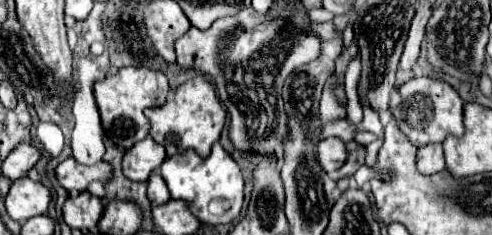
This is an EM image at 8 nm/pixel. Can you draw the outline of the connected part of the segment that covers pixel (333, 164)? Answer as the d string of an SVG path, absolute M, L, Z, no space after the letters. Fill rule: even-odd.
M325 138L317 146L317 162L325 172L333 172L345 164L347 152L345 144L339 138Z

